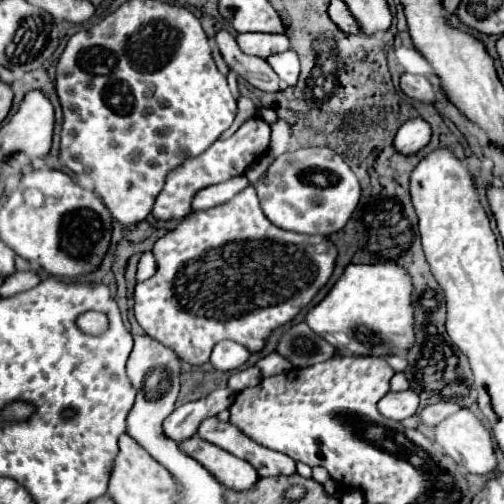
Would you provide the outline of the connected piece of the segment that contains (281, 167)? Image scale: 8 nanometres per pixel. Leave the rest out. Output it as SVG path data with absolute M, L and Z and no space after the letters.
M305 147L277 157L265 175L255 183L265 217L285 231L307 235L331 235L351 219L361 185L349 165L329 147Z

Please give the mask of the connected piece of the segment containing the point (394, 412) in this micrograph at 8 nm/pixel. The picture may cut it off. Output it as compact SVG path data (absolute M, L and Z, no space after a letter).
M413 389L399 391L399 393L389 391L379 401L379 413L393 421L403 421L407 417L413 417L417 409L419 409L419 395Z

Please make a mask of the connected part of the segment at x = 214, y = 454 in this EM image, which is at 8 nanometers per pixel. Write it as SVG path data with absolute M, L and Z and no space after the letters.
M199 435L181 441L179 447L185 455L197 459L227 489L245 491L253 487L253 483L259 479L257 471L249 463L233 457L231 453L215 447L213 443L203 441Z

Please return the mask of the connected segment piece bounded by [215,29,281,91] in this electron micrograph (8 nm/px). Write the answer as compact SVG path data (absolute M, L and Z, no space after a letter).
M219 29L215 35L215 41L219 45L219 51L225 59L225 63L243 79L247 79L253 87L261 91L281 91L281 79L277 79L275 71L269 67L265 59L249 57L245 55L235 37L227 29Z

